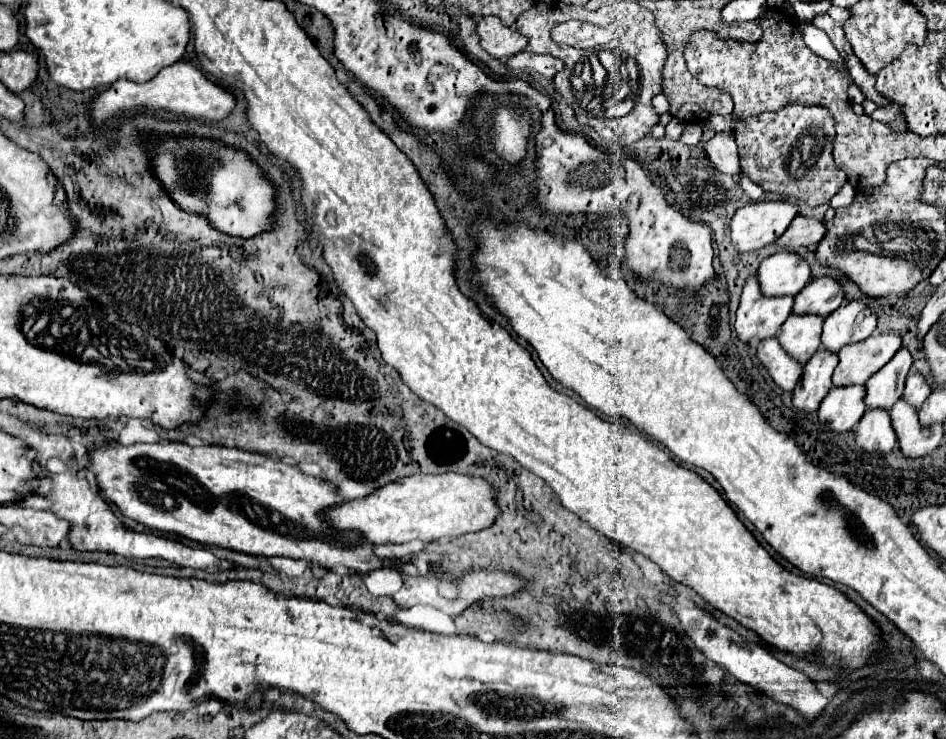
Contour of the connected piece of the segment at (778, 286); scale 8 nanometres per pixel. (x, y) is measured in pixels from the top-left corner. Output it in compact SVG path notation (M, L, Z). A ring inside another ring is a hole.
M777 252L761 262L757 276L765 296L795 296L811 280L811 268L795 252Z

